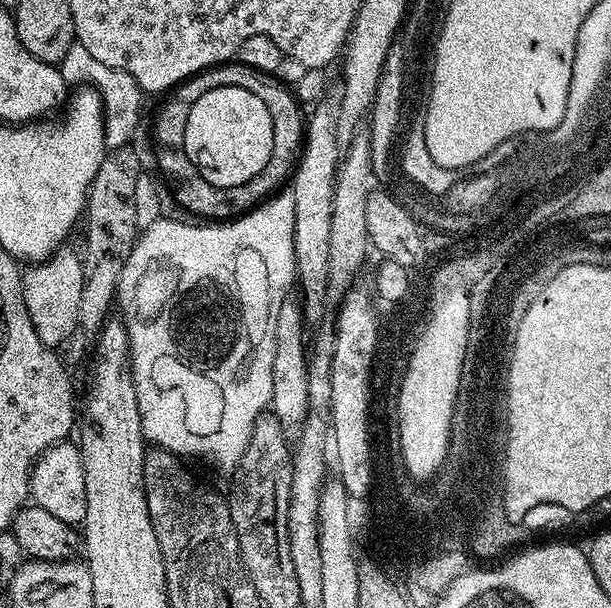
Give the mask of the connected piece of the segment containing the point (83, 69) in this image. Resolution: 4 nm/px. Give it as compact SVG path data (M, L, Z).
M75 41L72 48L68 48L68 56L60 63L62 79L70 88L92 88L102 101L102 123L104 124L104 140L107 151L113 152L129 147L130 137L138 130L142 122L142 89L128 72L120 68L108 68L108 64L100 64L95 60L88 48L84 48Z

